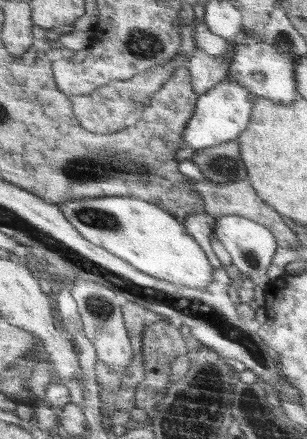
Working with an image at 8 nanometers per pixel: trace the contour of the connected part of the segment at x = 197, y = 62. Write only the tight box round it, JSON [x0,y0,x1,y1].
[186,49,231,95]

